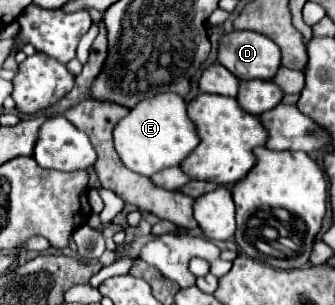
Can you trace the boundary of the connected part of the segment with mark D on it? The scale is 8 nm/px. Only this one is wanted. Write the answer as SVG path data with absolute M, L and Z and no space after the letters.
M234 30L220 40L218 60L240 80L272 80L280 68L280 48L258 32Z

